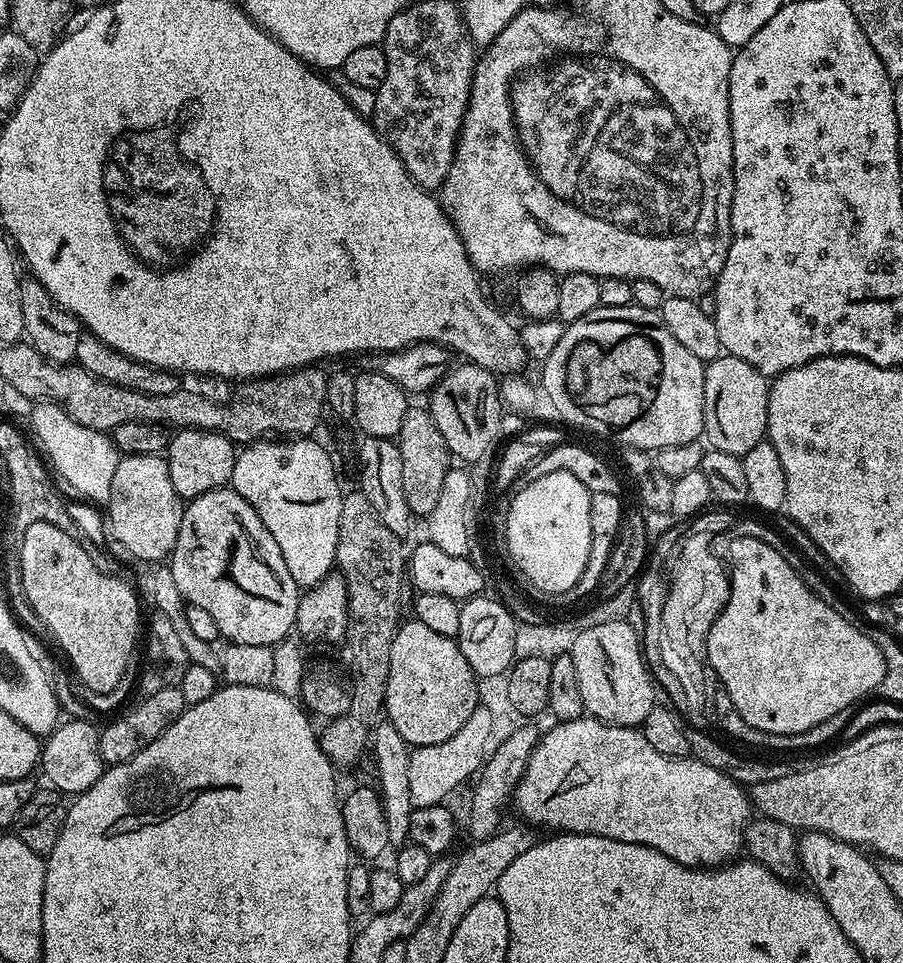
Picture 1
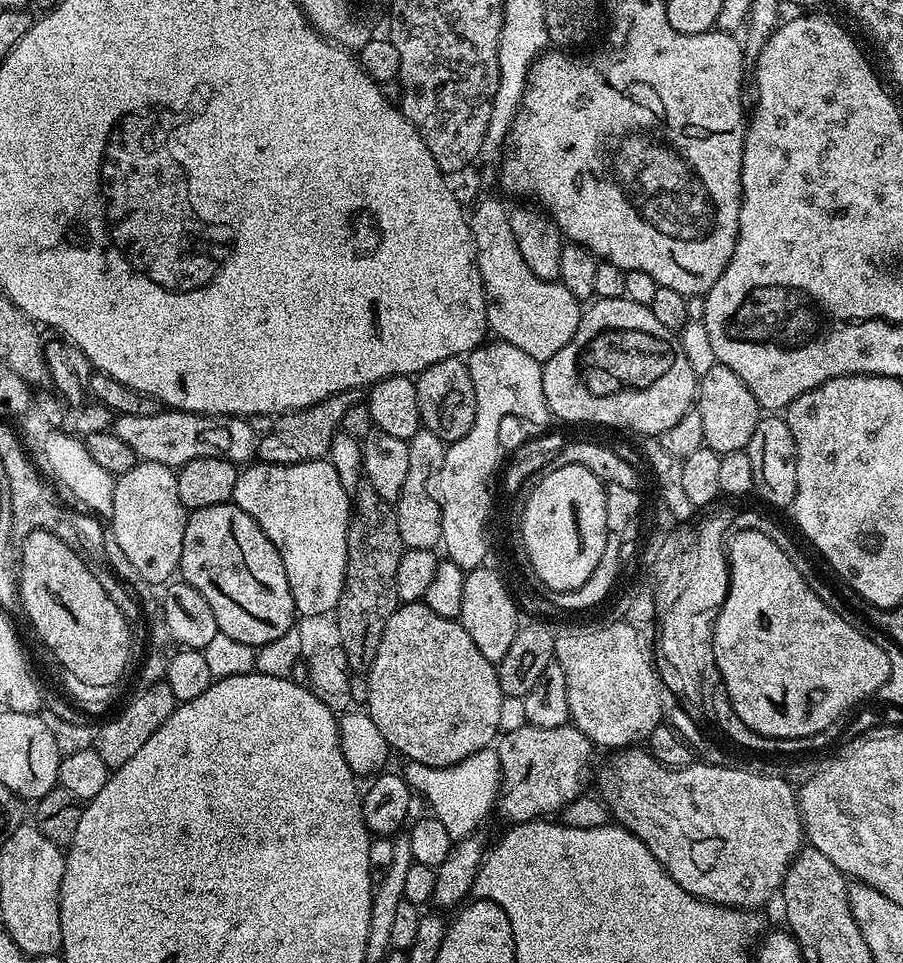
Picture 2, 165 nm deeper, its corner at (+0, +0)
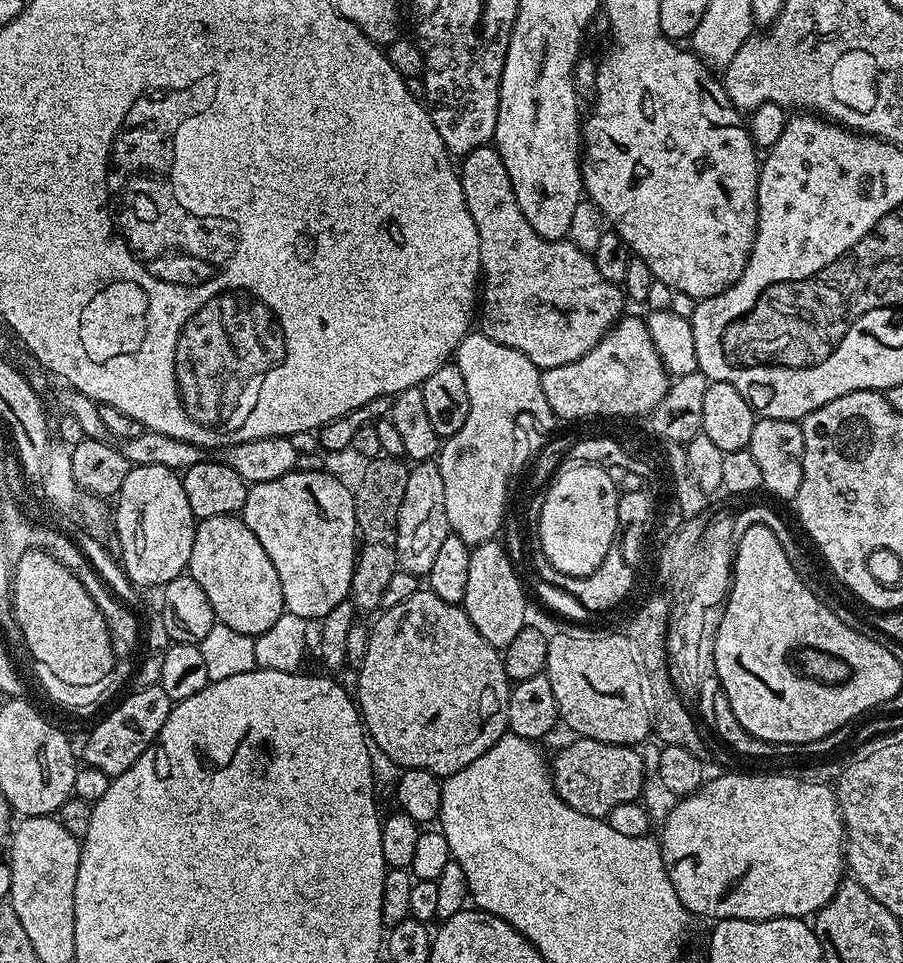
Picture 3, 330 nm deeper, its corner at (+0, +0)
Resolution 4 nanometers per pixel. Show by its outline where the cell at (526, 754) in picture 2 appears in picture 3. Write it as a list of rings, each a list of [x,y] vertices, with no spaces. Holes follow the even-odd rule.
[[[583,738],[573,739],[573,744],[568,744],[556,757],[551,757],[550,760],[550,775],[552,778],[552,784],[556,787],[556,793],[562,798],[562,802],[566,802],[574,810],[578,810],[582,814],[587,816],[598,816],[601,818],[607,818],[611,811],[616,806],[623,803],[630,803],[632,801],[639,801],[641,799],[640,791],[644,788],[644,760],[639,756],[635,747],[627,744],[607,744],[606,742],[598,742],[597,740],[585,740]]]

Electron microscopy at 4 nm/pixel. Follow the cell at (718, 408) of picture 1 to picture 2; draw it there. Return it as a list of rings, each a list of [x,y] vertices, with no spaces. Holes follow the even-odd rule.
[[[715,364],[698,380],[698,407],[702,414],[702,434],[707,447],[721,454],[745,451],[754,438],[754,426],[762,419],[760,404],[750,394],[746,382],[730,370],[730,366]]]

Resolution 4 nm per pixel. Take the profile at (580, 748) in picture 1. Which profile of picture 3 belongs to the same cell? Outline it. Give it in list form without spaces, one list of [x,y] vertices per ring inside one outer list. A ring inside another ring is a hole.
[[[728,772],[725,776],[716,776],[707,781],[704,787],[696,792],[691,792],[686,797],[677,799],[676,804],[668,812],[668,817],[664,820],[664,829],[658,835],[658,843],[660,845],[660,853],[662,854],[662,862],[666,866],[666,874],[670,878],[670,882],[674,886],[674,890],[678,894],[678,898],[688,909],[693,917],[709,916],[709,921],[715,922],[717,920],[777,920],[778,918],[786,918],[787,916],[793,918],[812,918],[820,911],[822,906],[826,906],[826,902],[830,902],[830,898],[834,898],[834,894],[839,890],[842,881],[846,876],[846,861],[844,858],[844,823],[840,817],[840,808],[836,805],[836,793],[831,787],[828,788],[824,784],[819,784],[816,780],[799,780],[796,776],[747,776],[744,772]]]

